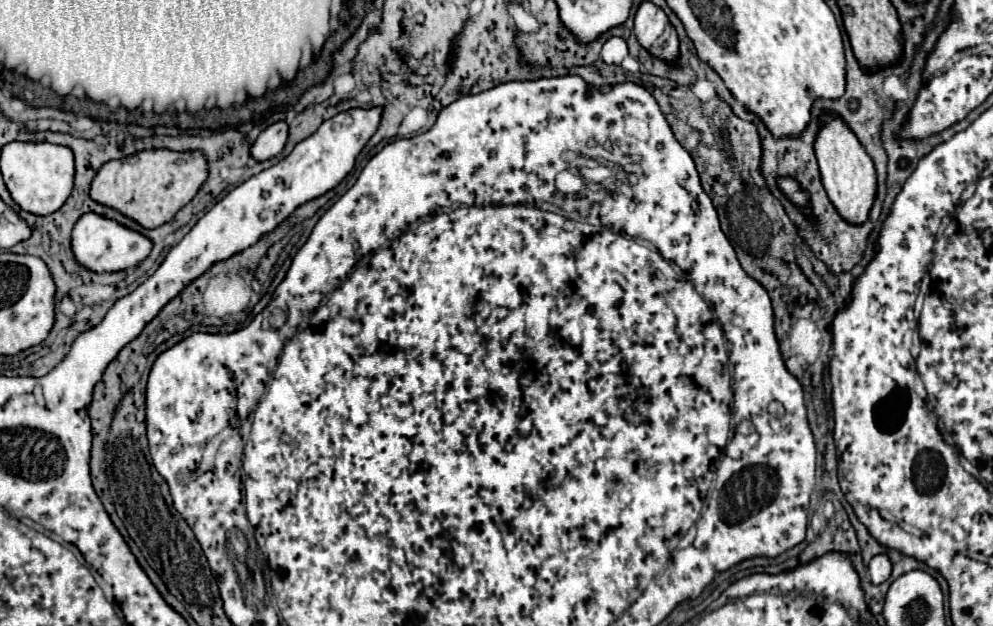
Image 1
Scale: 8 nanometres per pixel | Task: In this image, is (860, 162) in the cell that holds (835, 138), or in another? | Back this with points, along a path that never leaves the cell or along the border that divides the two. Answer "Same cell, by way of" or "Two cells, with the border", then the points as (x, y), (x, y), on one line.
Same cell, by way of (843, 156)

